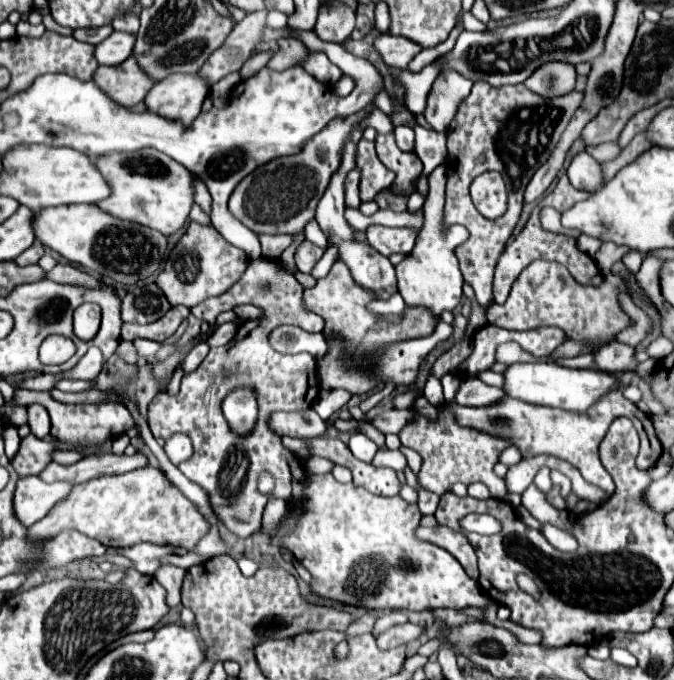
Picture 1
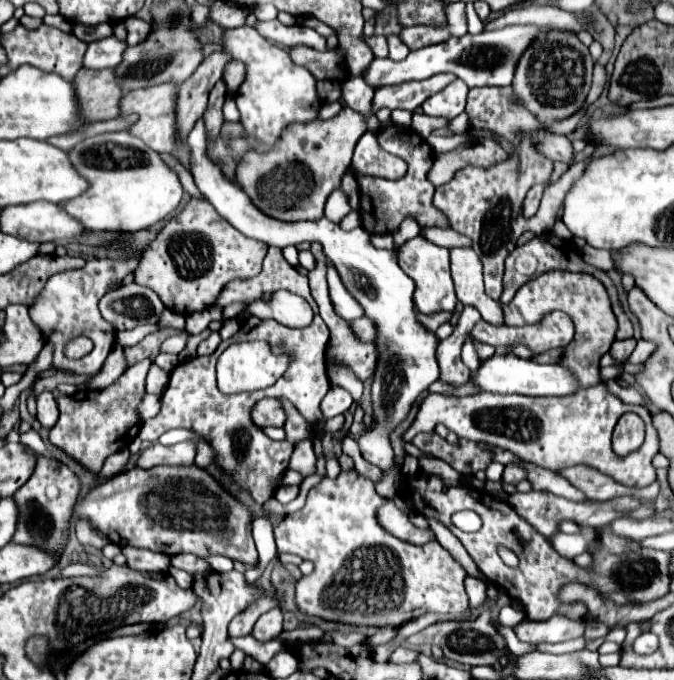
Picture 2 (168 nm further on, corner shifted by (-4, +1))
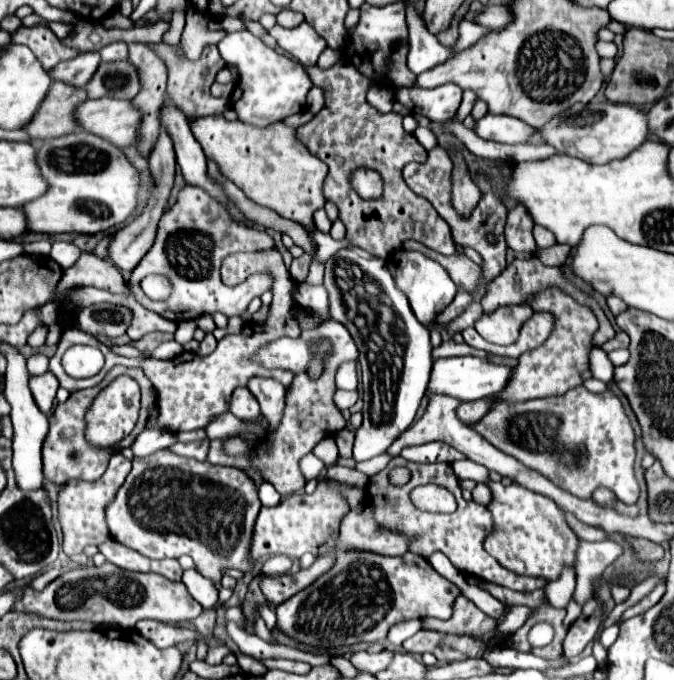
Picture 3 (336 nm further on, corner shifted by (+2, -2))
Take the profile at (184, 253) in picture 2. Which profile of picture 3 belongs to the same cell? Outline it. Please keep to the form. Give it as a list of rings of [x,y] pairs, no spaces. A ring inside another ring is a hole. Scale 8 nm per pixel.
[[[186,184],[178,194],[176,204],[164,212],[158,224],[158,236],[152,250],[132,270],[128,284],[136,292],[140,284],[140,276],[148,276],[148,274],[168,276],[172,282],[170,298],[166,302],[152,302],[144,298],[142,304],[148,310],[172,322],[194,320],[202,314],[214,314],[214,312],[222,312],[228,318],[242,316],[246,314],[248,304],[254,296],[262,296],[266,290],[272,288],[272,274],[258,272],[248,276],[238,286],[226,286],[220,278],[220,264],[228,254],[234,252],[276,248],[274,238],[266,230],[258,230],[258,228],[260,228],[258,224],[252,224],[248,220],[244,222],[232,220],[228,210],[218,200],[214,200],[204,188]]]

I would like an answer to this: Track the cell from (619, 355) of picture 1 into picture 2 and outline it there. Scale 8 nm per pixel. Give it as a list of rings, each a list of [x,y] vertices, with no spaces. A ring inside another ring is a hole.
[[[624,339],[624,341],[614,341],[614,345],[610,347],[610,355],[618,361],[618,363],[626,363],[628,357],[632,355],[636,347],[636,339]]]

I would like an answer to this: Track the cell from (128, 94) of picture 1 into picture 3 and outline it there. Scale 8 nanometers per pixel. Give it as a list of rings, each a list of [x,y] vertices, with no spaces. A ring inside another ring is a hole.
[[[52,82],[48,94],[44,96],[36,116],[24,126],[32,144],[42,144],[44,140],[78,130],[74,120],[74,108],[80,100],[86,100],[84,88],[72,88],[64,82]]]

